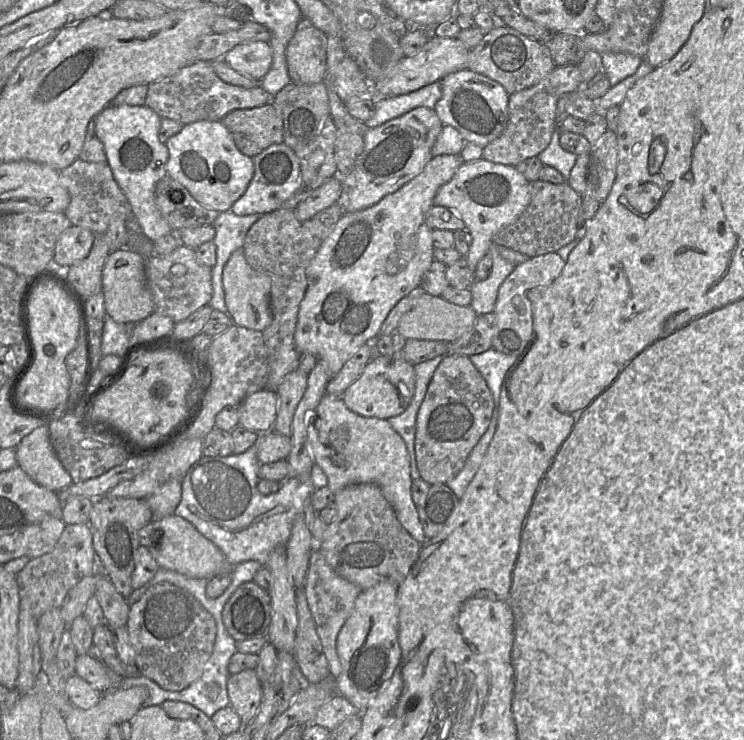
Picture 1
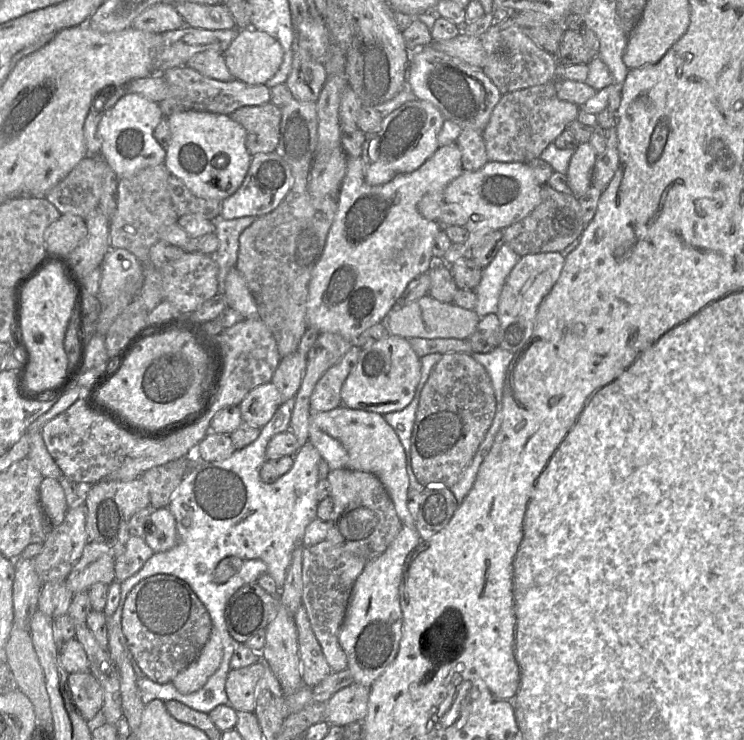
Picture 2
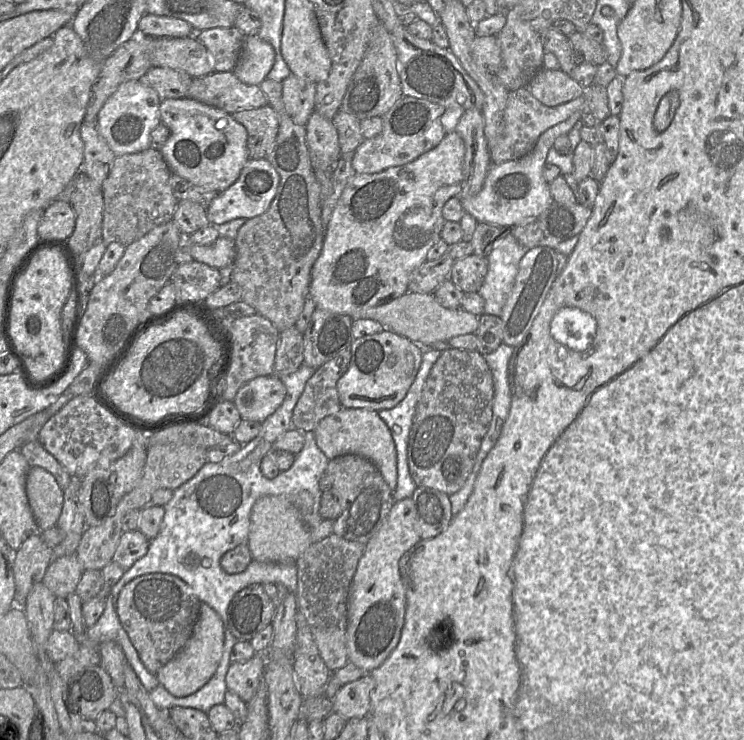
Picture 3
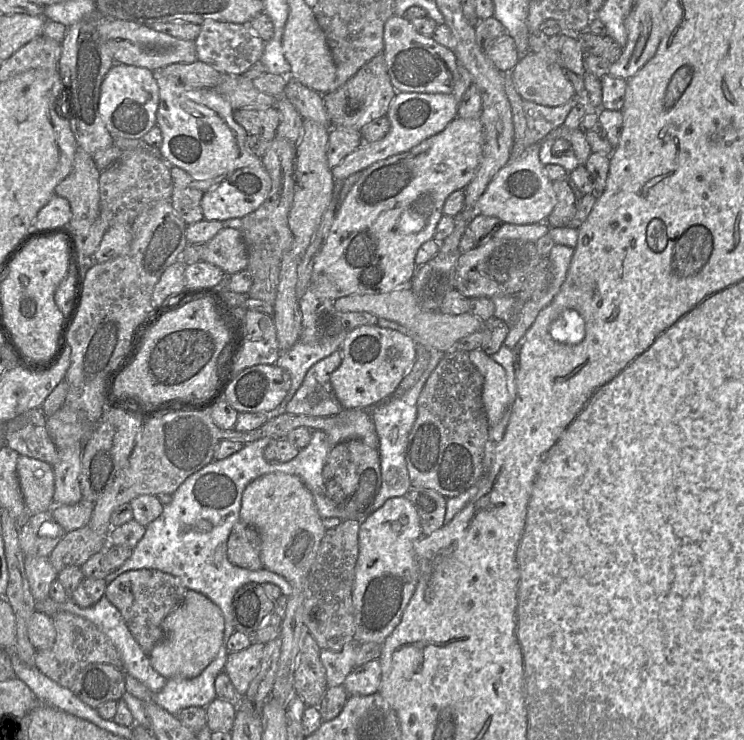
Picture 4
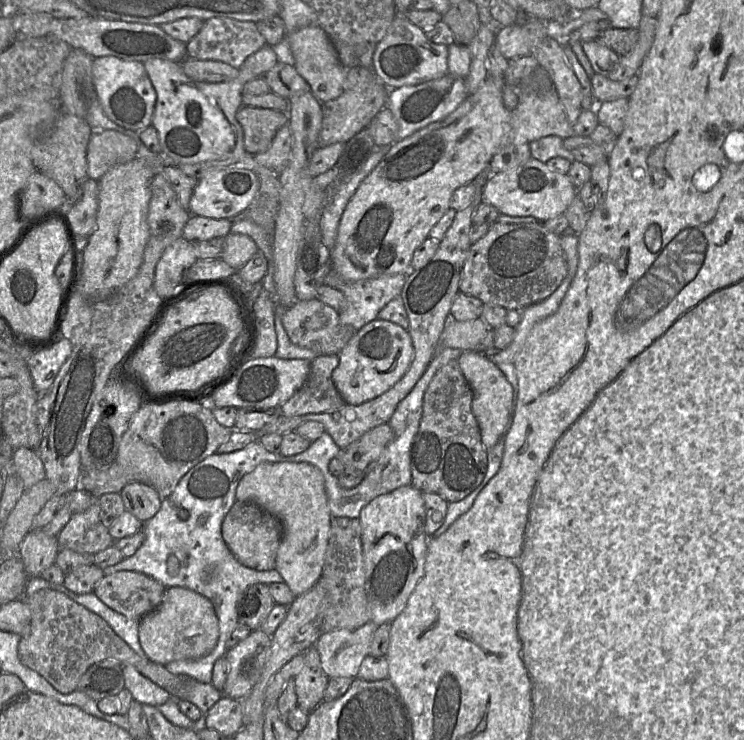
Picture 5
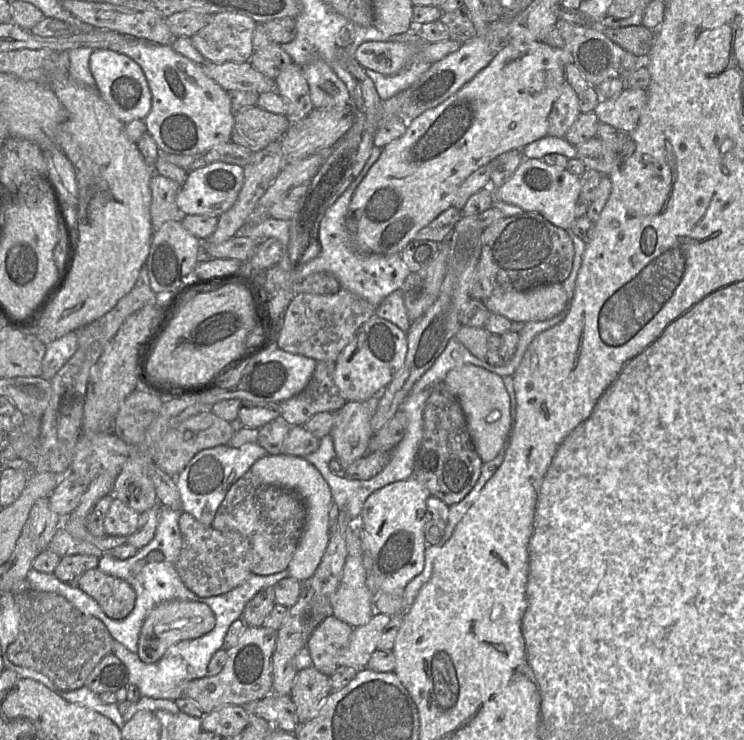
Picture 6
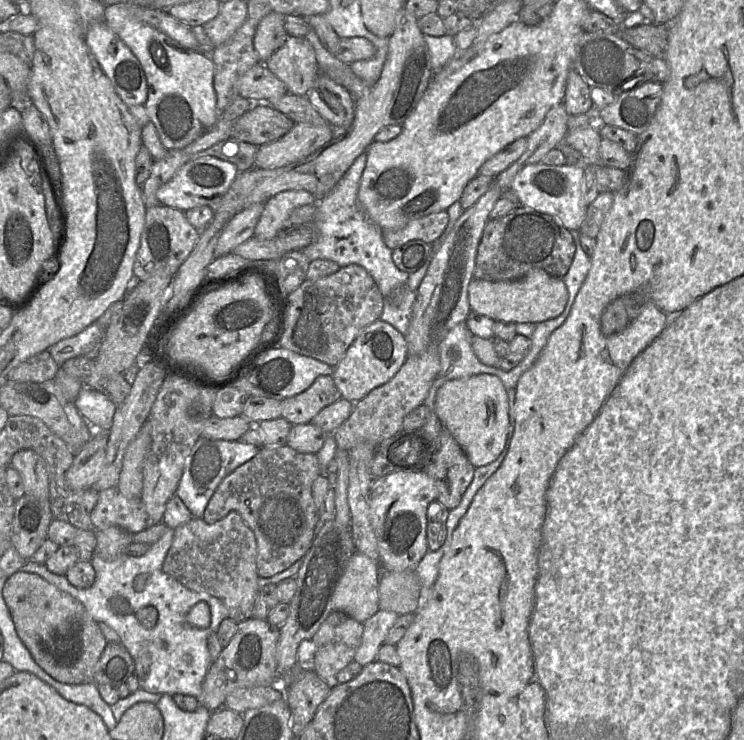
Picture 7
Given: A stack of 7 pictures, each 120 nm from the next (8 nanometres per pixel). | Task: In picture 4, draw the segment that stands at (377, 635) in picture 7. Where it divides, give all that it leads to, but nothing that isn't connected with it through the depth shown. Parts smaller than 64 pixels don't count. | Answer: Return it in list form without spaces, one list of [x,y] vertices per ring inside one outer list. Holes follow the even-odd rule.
[[[351,641],[340,651],[320,650],[320,659],[326,670],[328,687],[343,685],[346,677],[355,668],[358,643]]]

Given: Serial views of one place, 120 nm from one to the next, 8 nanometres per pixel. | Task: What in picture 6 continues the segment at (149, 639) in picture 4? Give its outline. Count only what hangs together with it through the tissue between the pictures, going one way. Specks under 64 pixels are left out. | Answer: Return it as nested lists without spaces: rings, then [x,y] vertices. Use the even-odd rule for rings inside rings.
[[[98,568],[85,572],[77,586],[94,598],[112,619],[124,619],[135,606],[136,593],[133,587],[127,581],[106,574]]]

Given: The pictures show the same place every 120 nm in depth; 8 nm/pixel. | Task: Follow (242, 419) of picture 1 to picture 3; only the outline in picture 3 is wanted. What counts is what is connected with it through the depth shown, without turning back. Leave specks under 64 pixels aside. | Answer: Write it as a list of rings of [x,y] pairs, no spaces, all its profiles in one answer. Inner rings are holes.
[[[272,374],[256,377],[243,385],[233,402],[241,419],[262,423],[280,407],[286,394],[282,379]]]

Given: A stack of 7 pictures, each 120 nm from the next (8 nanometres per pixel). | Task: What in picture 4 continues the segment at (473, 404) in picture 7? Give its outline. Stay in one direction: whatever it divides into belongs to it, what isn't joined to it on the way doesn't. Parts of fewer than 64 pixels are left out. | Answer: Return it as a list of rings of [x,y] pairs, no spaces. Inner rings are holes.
[[[481,349],[470,351],[469,358],[483,376],[482,401],[491,428],[501,420],[508,404],[506,372]]]

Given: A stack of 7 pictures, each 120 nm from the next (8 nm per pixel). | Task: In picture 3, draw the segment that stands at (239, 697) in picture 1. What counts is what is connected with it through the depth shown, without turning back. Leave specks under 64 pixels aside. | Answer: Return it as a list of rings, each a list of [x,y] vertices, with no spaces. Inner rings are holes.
[[[256,653],[246,662],[231,663],[226,673],[226,686],[248,703],[255,695],[263,678],[266,658]]]

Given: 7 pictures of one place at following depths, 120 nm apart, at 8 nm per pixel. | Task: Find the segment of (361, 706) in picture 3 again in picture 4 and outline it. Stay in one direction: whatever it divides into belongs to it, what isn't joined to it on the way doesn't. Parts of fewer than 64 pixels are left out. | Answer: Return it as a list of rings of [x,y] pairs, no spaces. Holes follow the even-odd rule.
[[[378,659],[355,667],[346,677],[343,686],[349,696],[367,696],[377,693],[381,683],[381,665]]]

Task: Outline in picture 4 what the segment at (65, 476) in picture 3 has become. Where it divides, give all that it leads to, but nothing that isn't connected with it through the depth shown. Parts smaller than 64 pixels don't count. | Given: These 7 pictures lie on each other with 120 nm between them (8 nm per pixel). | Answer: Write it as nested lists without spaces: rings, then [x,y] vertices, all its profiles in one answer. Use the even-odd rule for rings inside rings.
[[[40,407],[6,422],[5,445],[19,455],[53,466],[57,462],[58,453],[46,428],[46,418]]]

